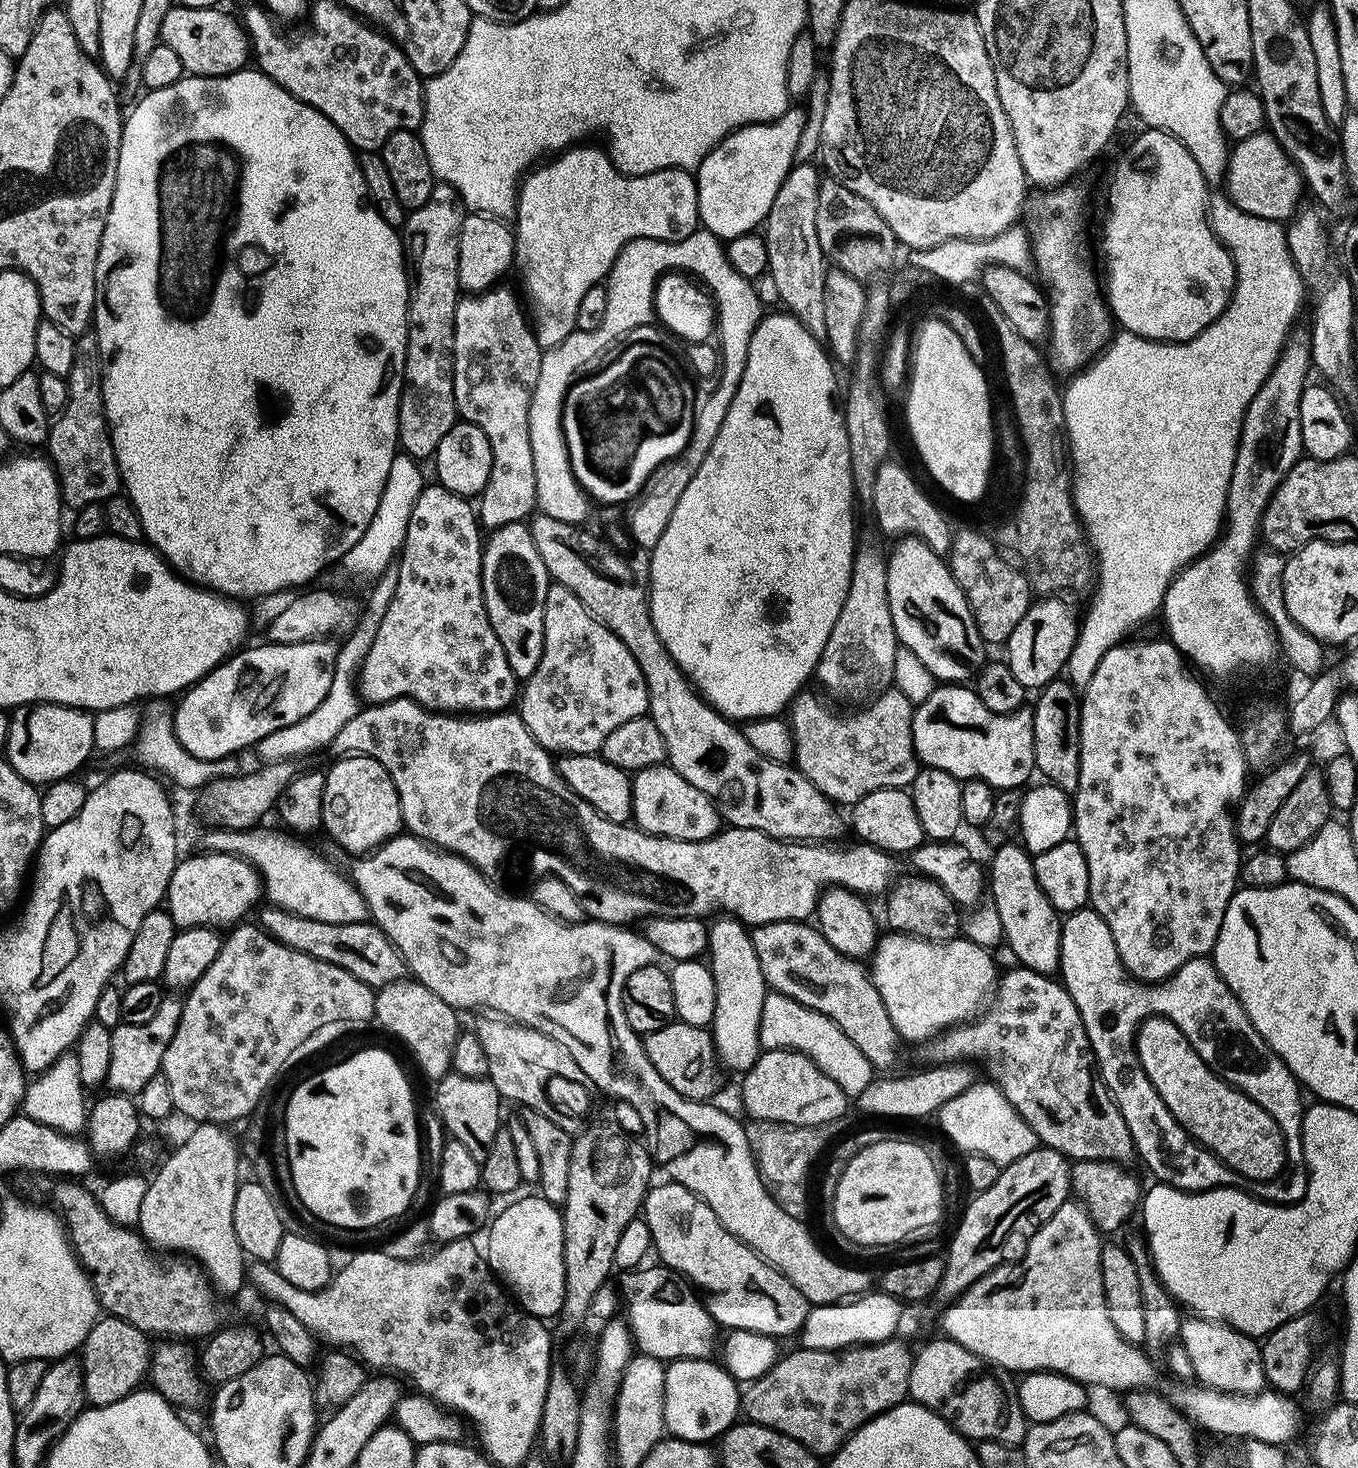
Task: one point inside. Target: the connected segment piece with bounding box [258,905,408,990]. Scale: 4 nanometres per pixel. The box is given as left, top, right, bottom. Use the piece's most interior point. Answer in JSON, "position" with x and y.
{"position":[362,949]}

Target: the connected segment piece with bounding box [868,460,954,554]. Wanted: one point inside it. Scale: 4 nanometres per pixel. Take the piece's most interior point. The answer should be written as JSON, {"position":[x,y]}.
{"position":[901,508]}

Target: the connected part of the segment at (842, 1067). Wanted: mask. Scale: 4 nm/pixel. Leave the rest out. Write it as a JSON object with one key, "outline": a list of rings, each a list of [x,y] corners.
{"outline":[[[769,991],[764,1000],[760,1019],[760,1047],[764,1050],[789,1048],[806,1054],[806,1058],[810,1058],[814,1066],[826,1074],[826,1078],[834,1078],[834,1082],[838,1082],[838,1086],[842,1086],[850,1098],[858,1098],[874,1078],[874,1069],[866,1054],[862,1054],[862,1050],[858,1050],[858,1046],[854,1046],[854,1042],[842,1034],[832,1019],[794,1002],[794,998],[786,998],[780,992]]]}

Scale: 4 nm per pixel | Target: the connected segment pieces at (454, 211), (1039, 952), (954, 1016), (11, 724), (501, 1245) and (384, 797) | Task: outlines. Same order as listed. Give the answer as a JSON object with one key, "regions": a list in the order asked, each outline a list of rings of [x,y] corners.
{"regions":[[[[449,184],[435,185],[430,198],[420,208],[407,213],[402,229],[402,243],[406,271],[410,281],[408,290],[408,349],[404,359],[404,389],[400,391],[398,406],[399,447],[403,455],[413,456],[417,462],[435,457],[438,442],[457,424],[456,399],[454,398],[454,314],[456,304],[462,299],[458,278],[459,234],[466,215],[466,209]]],[[[1009,842],[991,853],[992,865],[986,868],[986,880],[992,883],[991,907],[998,910],[1004,931],[1003,943],[1017,956],[1023,967],[1052,974],[1060,967],[1061,913],[1042,894],[1034,874],[1033,857],[1019,843]]],[[[889,931],[877,939],[870,957],[870,975],[901,1039],[906,1042],[927,1041],[945,1028],[973,1019],[983,1009],[998,982],[998,971],[996,972],[996,964],[991,956],[989,949],[978,946],[965,936],[947,940],[946,943],[934,943],[903,932]]],[[[22,704],[19,708],[11,709],[10,719],[8,721],[8,746],[6,749],[6,759],[8,765],[22,778],[26,778],[32,784],[37,786],[47,786],[55,780],[66,780],[77,775],[76,772],[88,760],[88,755],[93,755],[96,743],[94,742],[94,716],[91,711],[82,708],[72,708],[68,704]]],[[[539,1194],[520,1198],[491,1219],[487,1232],[488,1246],[484,1252],[489,1267],[506,1286],[510,1286],[511,1295],[519,1307],[543,1320],[554,1315],[557,1317],[564,1307],[565,1298],[564,1220],[559,1207]]],[[[342,756],[331,761],[332,769],[324,772],[324,793],[322,794],[322,818],[324,819],[323,831],[328,831],[328,836],[340,848],[345,848],[352,854],[367,854],[380,847],[391,838],[399,836],[402,832],[400,819],[400,803],[398,790],[386,774],[386,766],[382,762],[374,762],[369,756]]]]}

